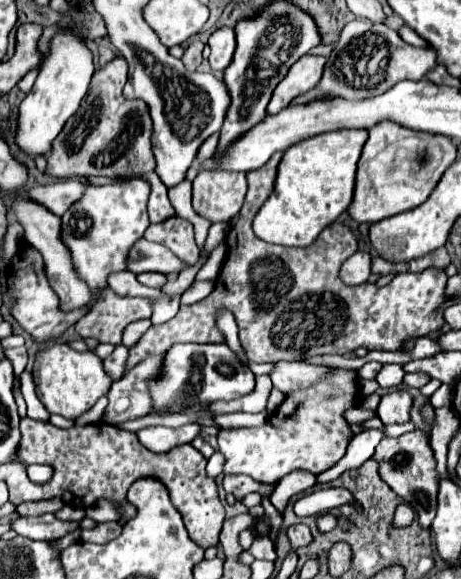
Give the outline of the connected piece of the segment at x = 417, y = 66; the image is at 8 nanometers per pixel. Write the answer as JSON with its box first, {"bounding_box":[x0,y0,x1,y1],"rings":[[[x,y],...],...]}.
{"bounding_box":[361,28,435,98],"rings":[[[385,28],[385,44],[389,48],[389,64],[385,78],[375,88],[361,88],[361,96],[369,98],[387,92],[401,80],[423,80],[435,68],[435,52],[431,48],[415,48],[399,38],[395,30]]]}

